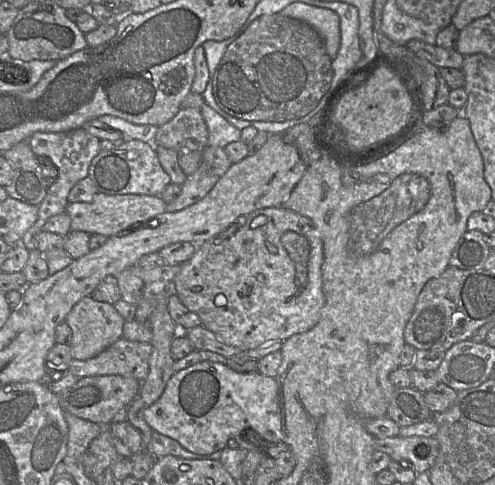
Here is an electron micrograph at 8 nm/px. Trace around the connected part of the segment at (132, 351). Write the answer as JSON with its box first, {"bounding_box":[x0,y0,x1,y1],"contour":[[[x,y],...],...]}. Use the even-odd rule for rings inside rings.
{"bounding_box":[68,339,152,382],"contour":[[[119,339],[97,356],[87,360],[72,359],[68,370],[79,379],[89,376],[119,375],[143,382],[149,372],[152,345]]]}

